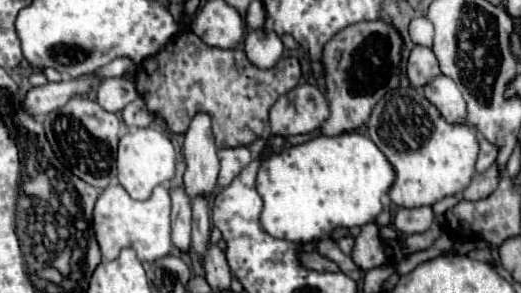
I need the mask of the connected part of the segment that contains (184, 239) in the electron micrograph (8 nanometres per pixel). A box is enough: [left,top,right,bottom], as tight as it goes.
[172,188,192,252]

